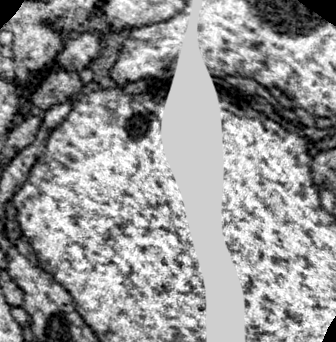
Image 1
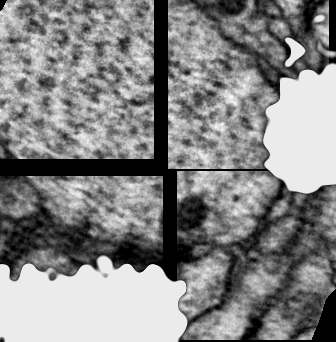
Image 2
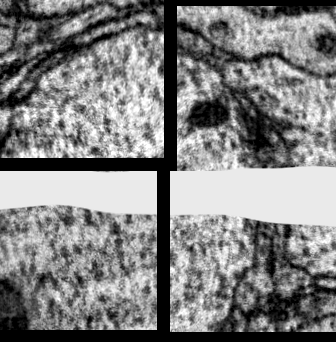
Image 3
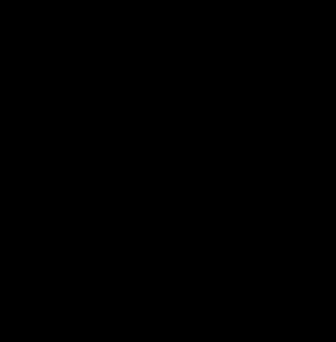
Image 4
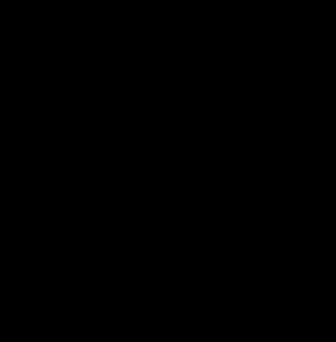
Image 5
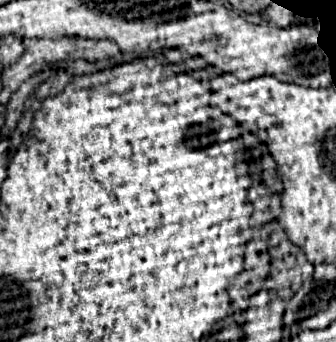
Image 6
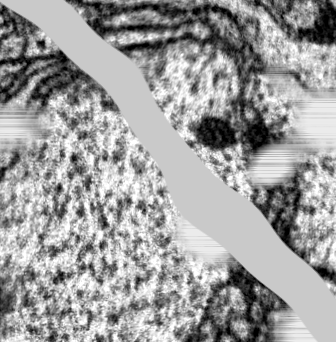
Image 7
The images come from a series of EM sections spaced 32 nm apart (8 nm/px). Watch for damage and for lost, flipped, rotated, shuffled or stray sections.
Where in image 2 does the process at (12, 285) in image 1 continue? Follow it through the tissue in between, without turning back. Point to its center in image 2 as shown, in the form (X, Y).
(280, 28)

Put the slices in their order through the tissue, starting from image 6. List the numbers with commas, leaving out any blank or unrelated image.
6, 3, 7, 2, 1

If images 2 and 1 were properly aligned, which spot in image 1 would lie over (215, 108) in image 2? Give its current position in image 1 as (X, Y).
(90, 223)

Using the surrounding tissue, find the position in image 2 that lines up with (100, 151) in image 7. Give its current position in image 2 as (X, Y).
(209, 124)

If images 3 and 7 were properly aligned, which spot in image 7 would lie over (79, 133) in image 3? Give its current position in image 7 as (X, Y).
(77, 162)

